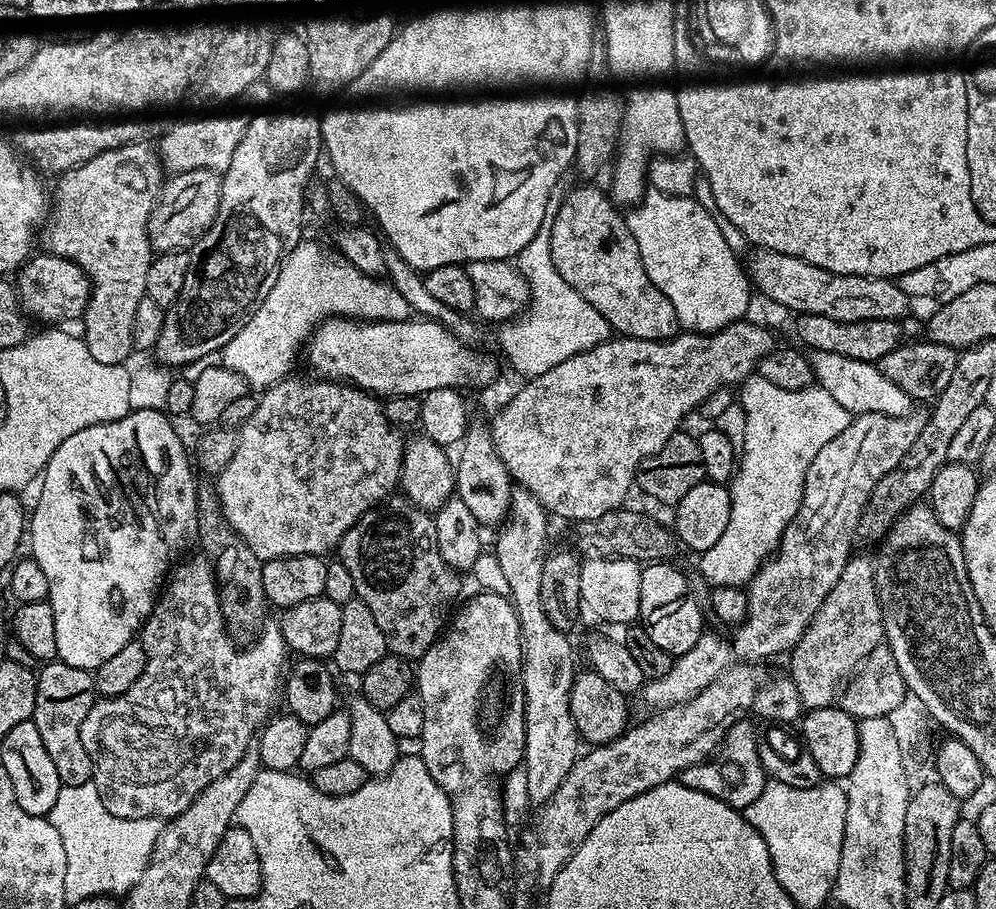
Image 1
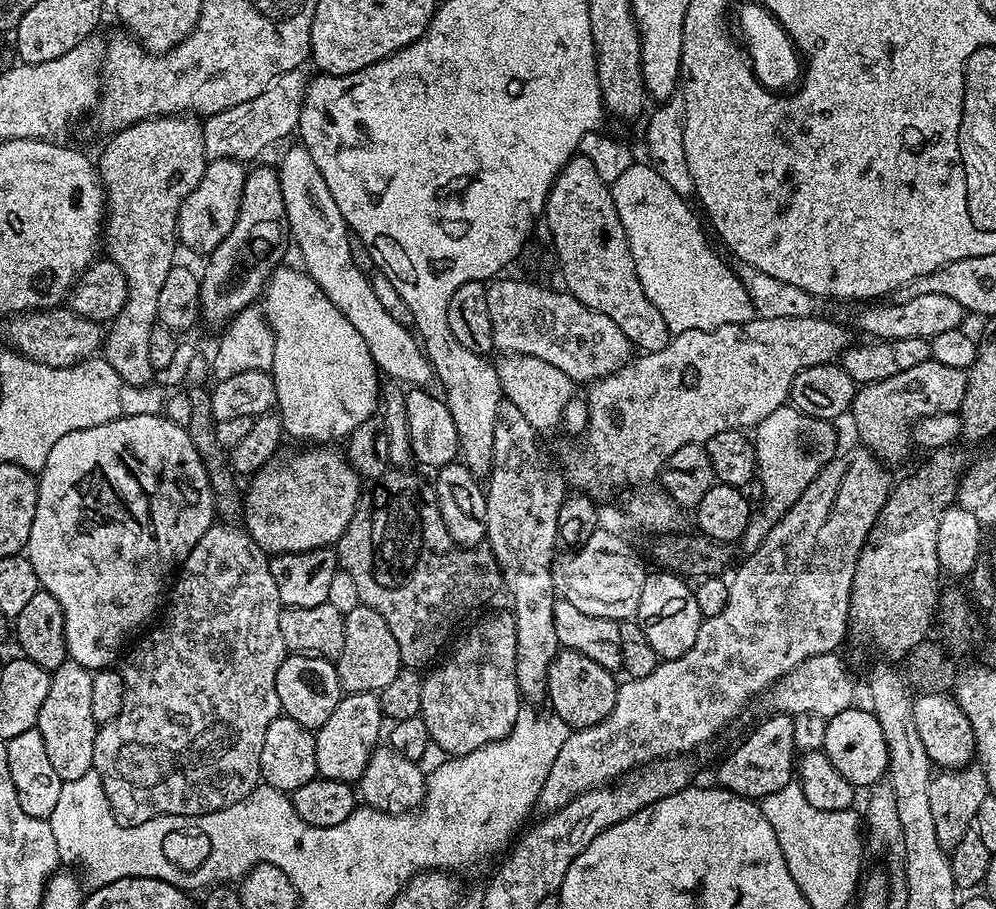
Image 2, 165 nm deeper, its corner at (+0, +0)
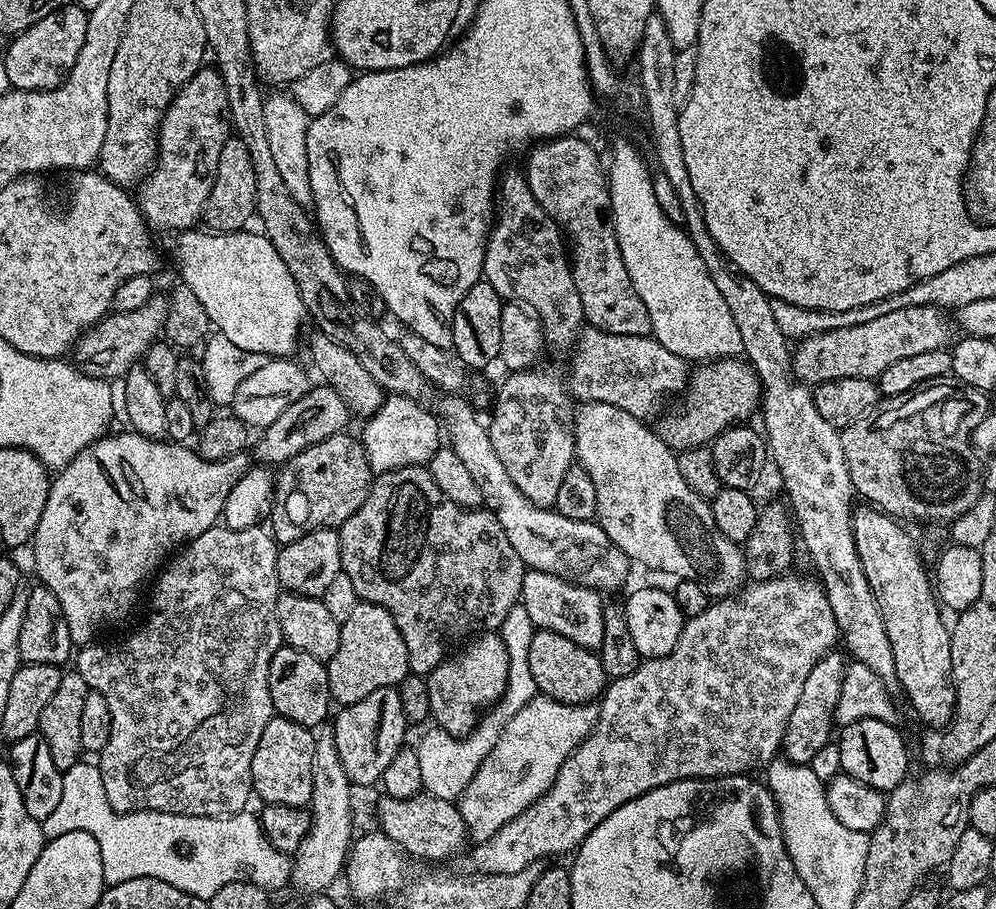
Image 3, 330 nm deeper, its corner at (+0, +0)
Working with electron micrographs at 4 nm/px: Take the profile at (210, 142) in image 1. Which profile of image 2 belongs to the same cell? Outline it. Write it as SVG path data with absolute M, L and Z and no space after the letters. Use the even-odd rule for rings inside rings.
M297 70L282 74L271 88L258 94L258 98L207 117L203 121L205 155L211 160L230 158L244 164L255 156L262 155L271 144L286 139L291 132L293 135L300 126L304 92L308 89L309 77L302 73L303 71Z

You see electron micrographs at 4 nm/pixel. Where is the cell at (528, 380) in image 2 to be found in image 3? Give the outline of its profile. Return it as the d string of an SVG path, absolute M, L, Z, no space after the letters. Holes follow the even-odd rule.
M593 400L581 403L574 420L576 437L575 459L594 482L597 494L598 523L628 556L629 561L645 564L656 572L665 572L679 580L693 580L709 598L727 598L736 595L746 584L746 569L741 545L735 544L718 526L714 526L711 503L703 500L682 478L678 470L677 453L660 437L659 431L648 429L643 420L634 418L626 410L606 402Z

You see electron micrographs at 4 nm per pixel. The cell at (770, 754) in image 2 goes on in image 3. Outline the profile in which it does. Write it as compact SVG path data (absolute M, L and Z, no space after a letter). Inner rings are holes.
M833 650L816 663L810 674L806 674L802 694L798 694L798 706L794 706L788 725L784 727L782 752L792 763L809 765L814 754L818 754L833 739L834 717L838 706L838 694L842 694L845 667L845 653Z

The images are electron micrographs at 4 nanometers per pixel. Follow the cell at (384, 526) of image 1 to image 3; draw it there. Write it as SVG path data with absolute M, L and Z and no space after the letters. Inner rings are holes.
M427 467L393 468L390 472L377 475L373 479L372 486L368 490L368 497L362 502L362 506L358 506L358 510L354 510L354 514L350 514L350 518L346 518L346 522L340 525L338 531L342 571L350 574L350 582L354 582L354 590L360 596L361 601L377 604L390 610L390 614L394 618L394 626L398 626L398 634L402 634L402 642L406 642L408 671L413 676L424 676L435 670L438 663L437 658L447 657L461 642L467 641L479 633L499 629L506 614L510 614L510 610L520 600L526 569L522 558L518 558L518 553L514 551L514 546L510 546L510 538L506 538L506 530L502 530L502 522L498 522L495 511L484 506L460 508L454 502L450 502L450 498L446 498L446 494L442 494L442 490L438 490Z

